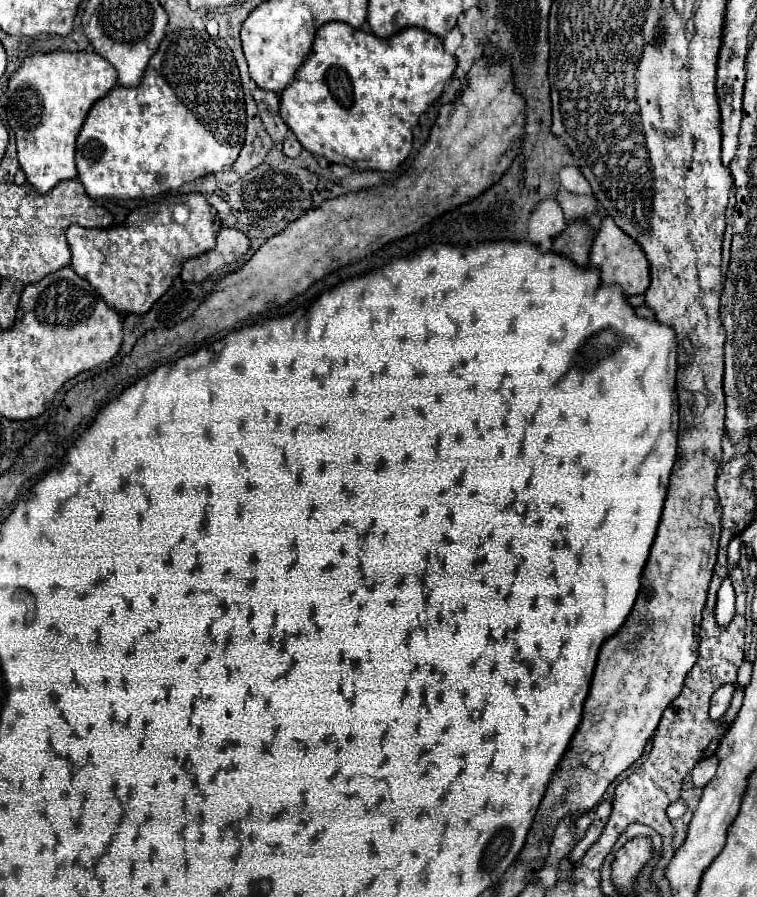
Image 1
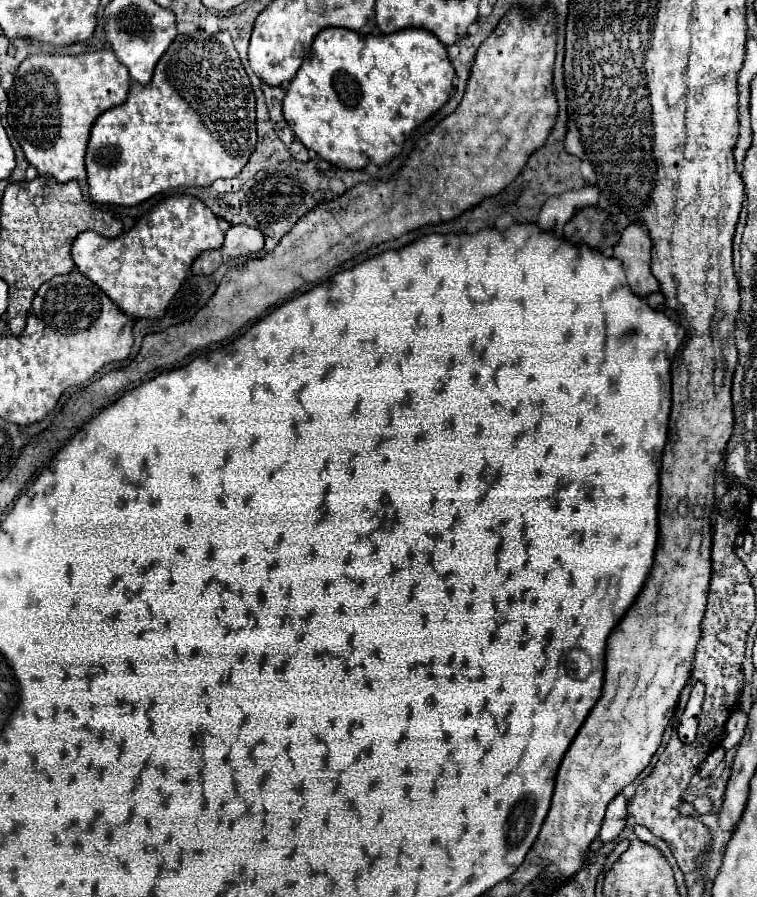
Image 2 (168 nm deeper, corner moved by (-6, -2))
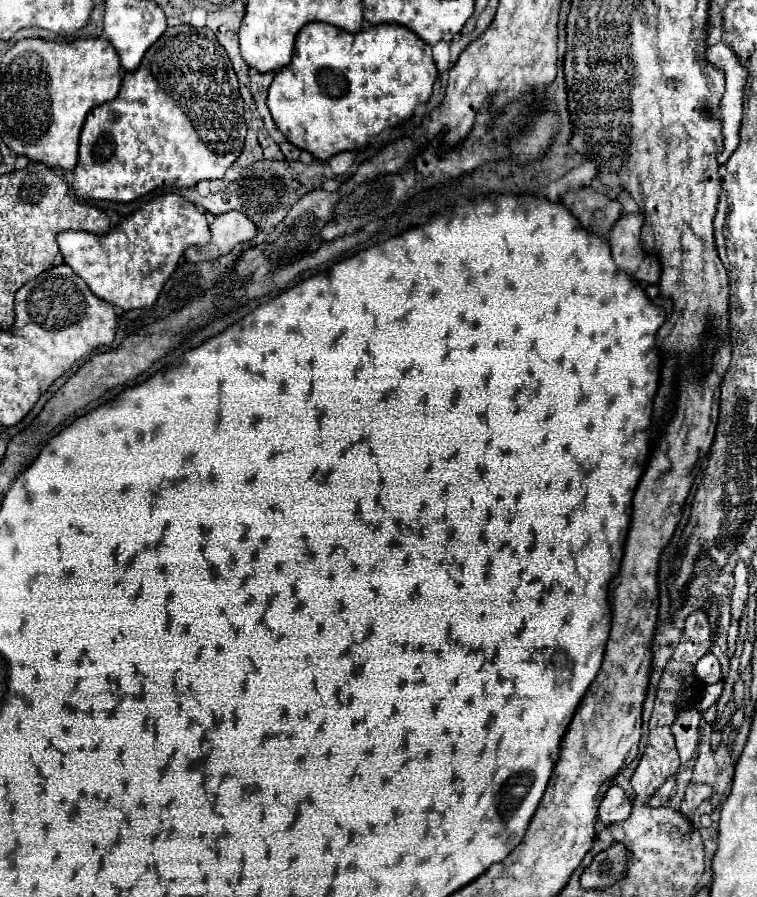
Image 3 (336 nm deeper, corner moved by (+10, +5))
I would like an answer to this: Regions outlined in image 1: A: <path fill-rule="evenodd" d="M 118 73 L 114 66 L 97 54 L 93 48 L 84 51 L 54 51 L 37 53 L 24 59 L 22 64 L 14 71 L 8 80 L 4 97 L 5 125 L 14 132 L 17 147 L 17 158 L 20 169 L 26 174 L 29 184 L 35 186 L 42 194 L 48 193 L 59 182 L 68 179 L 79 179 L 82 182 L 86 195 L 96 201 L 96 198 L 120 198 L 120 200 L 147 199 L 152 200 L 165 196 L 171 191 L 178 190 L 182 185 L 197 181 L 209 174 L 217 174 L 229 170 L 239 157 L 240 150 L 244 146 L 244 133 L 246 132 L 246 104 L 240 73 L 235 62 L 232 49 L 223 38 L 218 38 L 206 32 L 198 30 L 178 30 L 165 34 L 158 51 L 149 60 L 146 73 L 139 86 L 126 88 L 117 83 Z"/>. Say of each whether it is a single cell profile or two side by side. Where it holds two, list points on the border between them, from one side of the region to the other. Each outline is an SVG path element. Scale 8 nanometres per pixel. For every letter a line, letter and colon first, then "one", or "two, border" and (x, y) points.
A: two, border (117, 83), (87, 111), (83, 119), (74, 150), (77, 178)

